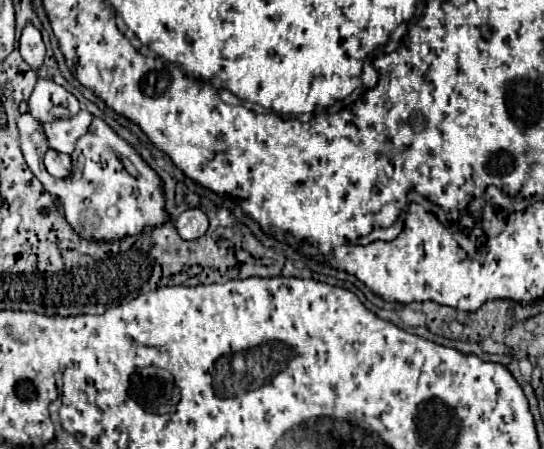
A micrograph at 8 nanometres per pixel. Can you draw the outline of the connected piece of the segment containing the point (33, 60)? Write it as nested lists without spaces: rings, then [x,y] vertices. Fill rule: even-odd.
[[[28,22],[22,30],[22,36],[20,36],[20,54],[22,58],[32,66],[32,68],[38,68],[46,56],[46,46],[42,42],[42,34],[40,30]]]

